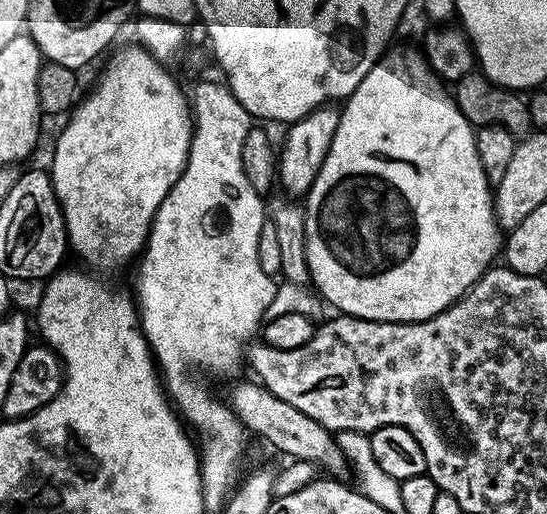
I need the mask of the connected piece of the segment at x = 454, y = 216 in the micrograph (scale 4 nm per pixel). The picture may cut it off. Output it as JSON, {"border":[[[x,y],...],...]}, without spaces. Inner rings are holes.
{"border":[[[418,47],[394,48],[379,57],[369,74],[361,78],[359,85],[342,105],[337,134],[333,134],[333,146],[329,146],[329,154],[313,186],[307,191],[303,217],[310,283],[328,305],[331,303],[344,316],[413,324],[417,320],[431,320],[457,303],[483,277],[484,272],[496,263],[501,252],[501,229],[495,221],[493,186],[485,178],[485,170],[481,170],[481,158],[477,158],[475,128],[467,121],[465,114],[461,114],[454,95],[448,89],[447,92],[443,89],[446,88],[444,81],[427,65],[427,57]]]}

